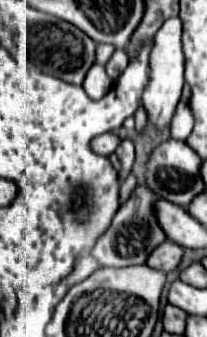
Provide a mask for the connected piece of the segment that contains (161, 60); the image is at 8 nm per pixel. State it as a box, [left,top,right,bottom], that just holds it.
[143,18,185,130]

